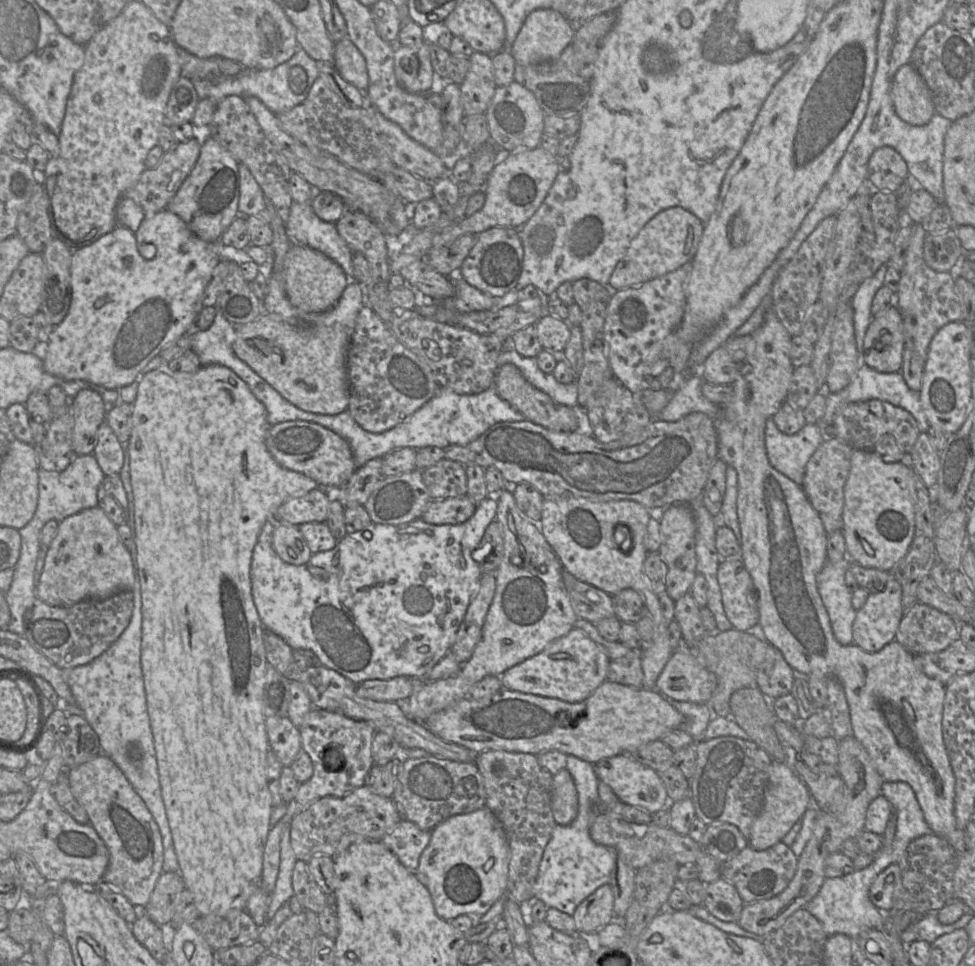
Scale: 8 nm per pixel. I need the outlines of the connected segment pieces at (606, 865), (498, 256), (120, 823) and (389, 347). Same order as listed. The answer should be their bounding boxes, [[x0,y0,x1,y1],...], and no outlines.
[[533,755,617,915],[461,227,524,297],[67,753,164,907],[347,305,441,433]]

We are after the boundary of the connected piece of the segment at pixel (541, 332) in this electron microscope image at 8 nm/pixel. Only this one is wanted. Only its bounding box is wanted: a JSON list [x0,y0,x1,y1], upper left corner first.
[535,313,570,355]

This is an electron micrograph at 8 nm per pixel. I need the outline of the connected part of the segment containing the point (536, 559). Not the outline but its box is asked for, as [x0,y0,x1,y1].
[403,484,578,723]

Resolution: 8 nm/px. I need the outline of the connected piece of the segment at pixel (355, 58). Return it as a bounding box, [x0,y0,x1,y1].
[333,38,368,92]

